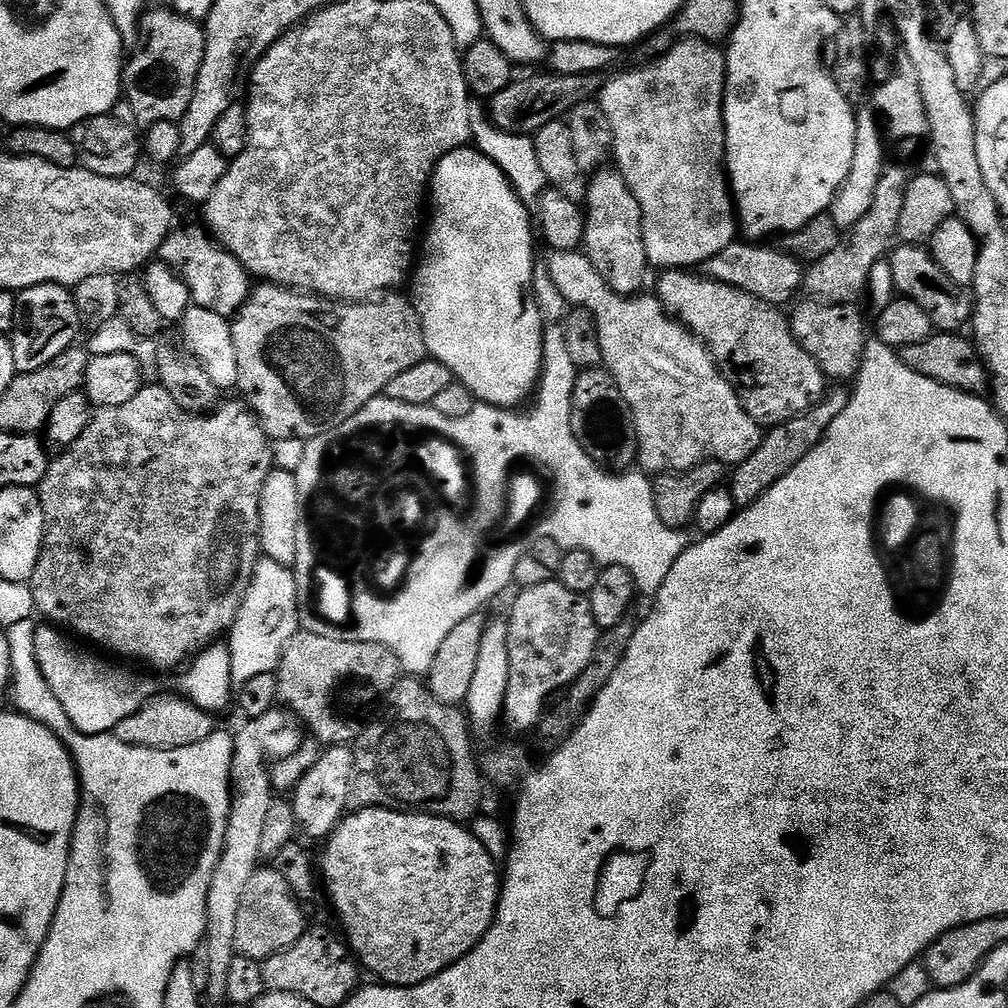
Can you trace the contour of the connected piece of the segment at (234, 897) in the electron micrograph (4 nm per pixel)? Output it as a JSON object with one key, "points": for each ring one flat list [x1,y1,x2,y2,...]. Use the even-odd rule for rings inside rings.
{"points":[[280,706,266,710,266,714,262,714,253,720,244,720,242,726,244,726,244,729,240,733,237,731,234,736,234,754,230,762,232,805,228,811,228,829,224,839,224,849,218,858,218,866,214,866,214,874,210,878,210,890,206,898,206,930,202,941,210,958,210,978,208,979,206,996,207,999,221,1001,227,997,226,977,230,970,230,962,237,956,236,947,234,946,234,933,237,925,238,909,242,906,242,894,246,894,246,886,250,886,250,878,262,864,260,854,262,829,274,799,272,783,268,777,269,765,286,758,286,754,294,754,294,750,298,750,298,746,306,739,306,732,300,721,291,712]]}

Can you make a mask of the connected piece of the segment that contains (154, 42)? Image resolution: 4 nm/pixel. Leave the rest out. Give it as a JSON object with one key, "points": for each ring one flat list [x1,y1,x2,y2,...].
{"points":[[152,6,140,18,134,43,136,45,132,48,132,57,129,60,127,57,122,68,122,96,126,104,128,100,128,108,133,116,131,119,145,129,154,126,154,122,178,122,186,114,190,98,194,98,196,93,198,70,202,66,205,50,203,27,197,21,180,16,170,8]]}

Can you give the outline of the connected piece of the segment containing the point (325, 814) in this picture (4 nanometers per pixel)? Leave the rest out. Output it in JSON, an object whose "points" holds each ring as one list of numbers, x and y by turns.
{"points":[[328,746,321,751,318,762,314,762,314,766,307,771,306,776,290,794,296,826,303,835,305,832,312,840,327,841,336,825,346,815,353,774,354,758,351,747]]}

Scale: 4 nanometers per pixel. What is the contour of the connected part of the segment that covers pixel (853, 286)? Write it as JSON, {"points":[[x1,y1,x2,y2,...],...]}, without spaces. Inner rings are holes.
{"points":[[885,167,874,192,870,210,852,228,841,235,838,246,818,262,807,265,804,273,803,291,809,297,824,304,856,304,859,296,868,291,870,270,875,263,889,255,897,239,898,217,902,214,902,198,910,179,910,172,904,168]]}

